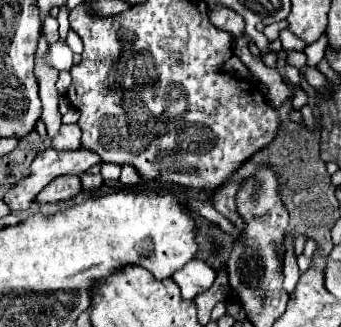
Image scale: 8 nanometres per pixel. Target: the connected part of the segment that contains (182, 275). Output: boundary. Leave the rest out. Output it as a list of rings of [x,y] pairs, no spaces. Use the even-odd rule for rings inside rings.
[[[201,259],[189,261],[183,269],[173,273],[173,281],[179,285],[185,299],[195,299],[199,293],[211,289],[215,271]]]

